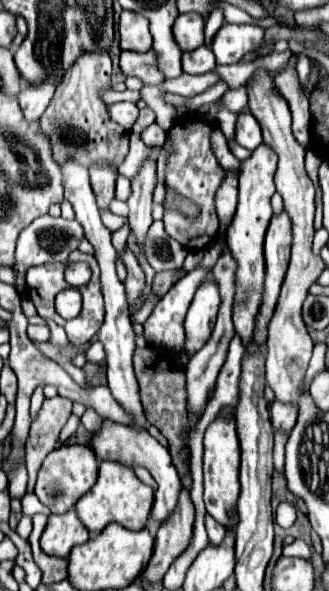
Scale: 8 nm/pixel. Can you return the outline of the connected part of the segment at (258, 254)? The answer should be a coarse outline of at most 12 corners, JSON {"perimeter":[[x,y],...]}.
{"perimeter":[[277,153],[241,163],[227,229],[237,263],[233,325],[253,343],[265,291],[263,243],[273,215]]}

